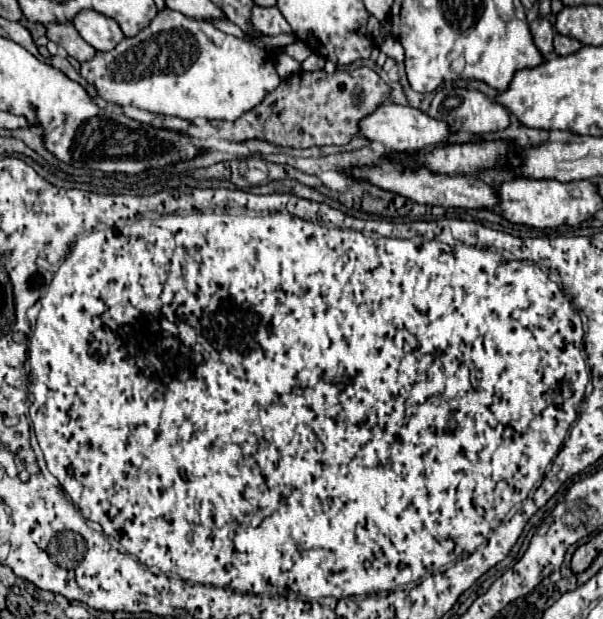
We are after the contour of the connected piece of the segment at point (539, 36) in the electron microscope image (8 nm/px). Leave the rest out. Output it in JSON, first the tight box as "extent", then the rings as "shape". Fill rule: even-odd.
{"extent":[529,19,553,57],"shape":[[[535,19],[533,23],[529,23],[529,29],[531,29],[531,35],[533,35],[533,41],[537,45],[537,49],[541,51],[543,57],[551,55],[553,51],[553,27],[547,19]]]}

